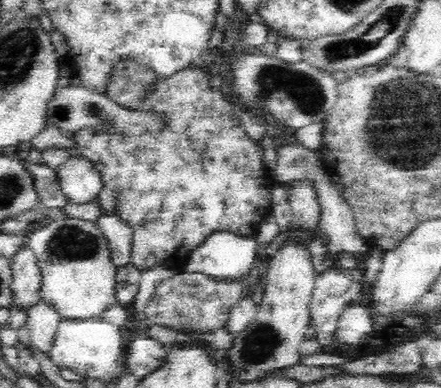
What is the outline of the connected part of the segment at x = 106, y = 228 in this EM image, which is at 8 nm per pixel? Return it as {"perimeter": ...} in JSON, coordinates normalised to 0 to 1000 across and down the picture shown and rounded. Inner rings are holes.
{"perimeter":[[[236,552],[220,577],[252,637],[252,673],[268,688],[297,678],[297,639],[302,639],[302,585],[265,552]]]}

